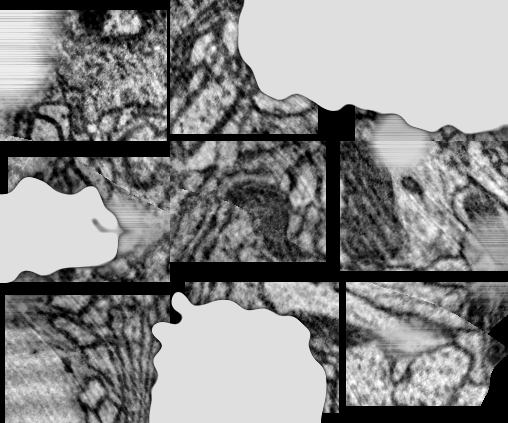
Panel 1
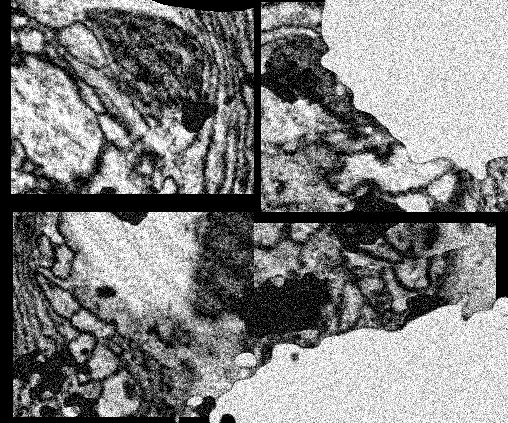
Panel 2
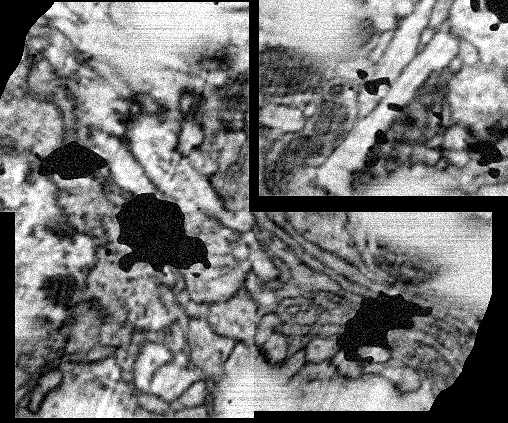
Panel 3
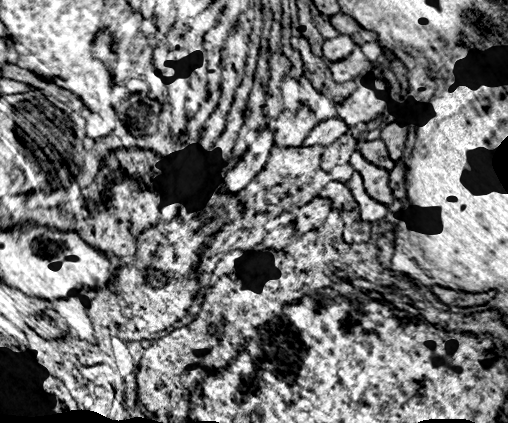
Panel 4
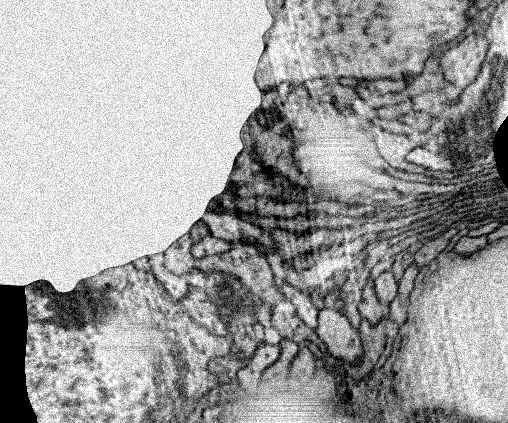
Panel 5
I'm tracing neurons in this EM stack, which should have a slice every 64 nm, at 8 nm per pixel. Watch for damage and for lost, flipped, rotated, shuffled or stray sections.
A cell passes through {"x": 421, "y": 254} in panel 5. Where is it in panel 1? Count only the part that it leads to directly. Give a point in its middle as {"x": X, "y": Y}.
{"x": 99, "y": 357}

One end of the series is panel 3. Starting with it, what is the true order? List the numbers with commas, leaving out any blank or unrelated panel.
3, 1, 2, 4, 5

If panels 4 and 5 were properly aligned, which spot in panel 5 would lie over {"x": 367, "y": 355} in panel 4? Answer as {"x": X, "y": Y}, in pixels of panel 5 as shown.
{"x": 102, "y": 390}

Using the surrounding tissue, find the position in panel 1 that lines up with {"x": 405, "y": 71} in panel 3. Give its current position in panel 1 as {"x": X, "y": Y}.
{"x": 379, "y": 305}

